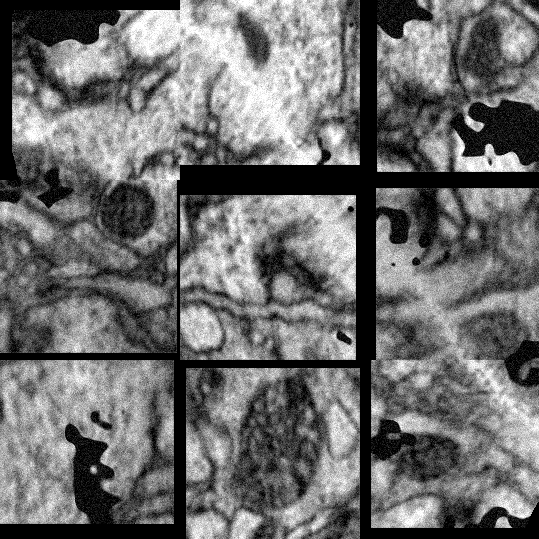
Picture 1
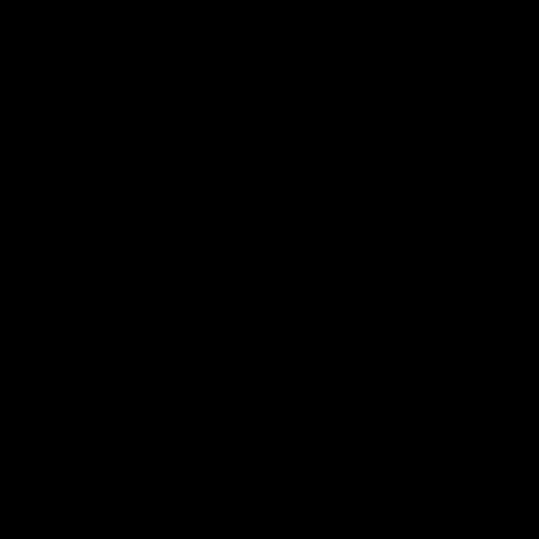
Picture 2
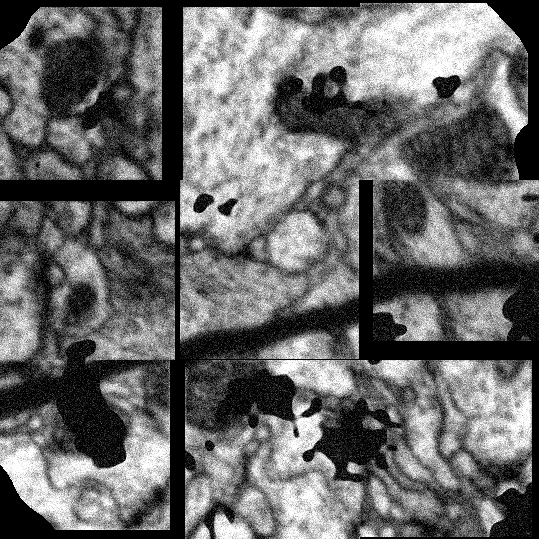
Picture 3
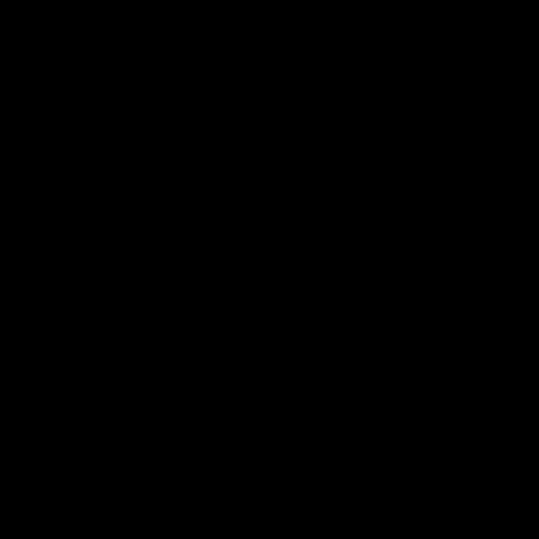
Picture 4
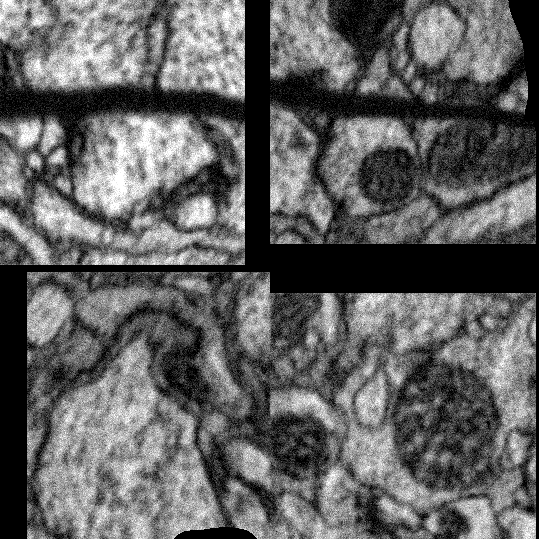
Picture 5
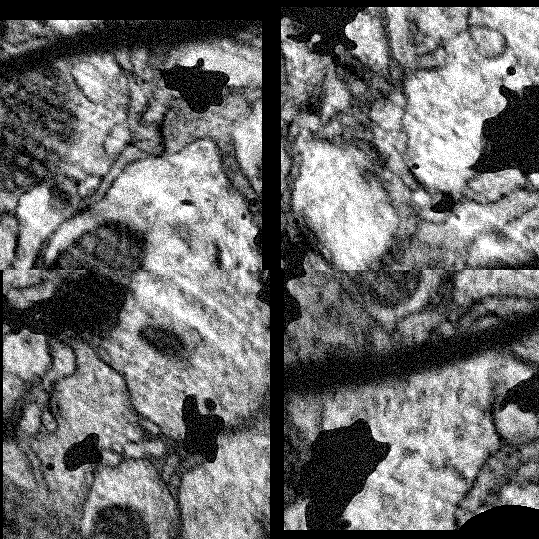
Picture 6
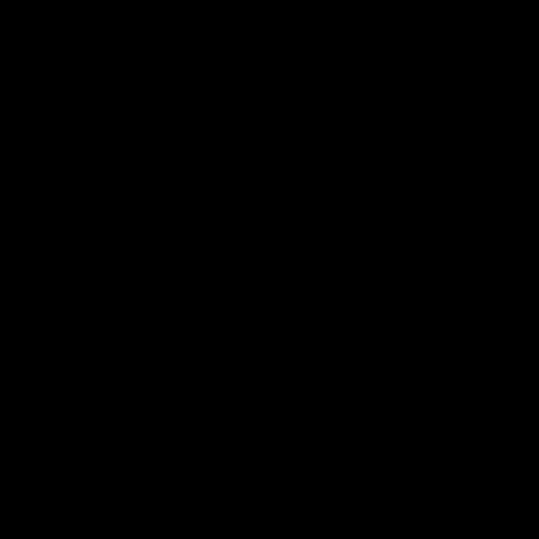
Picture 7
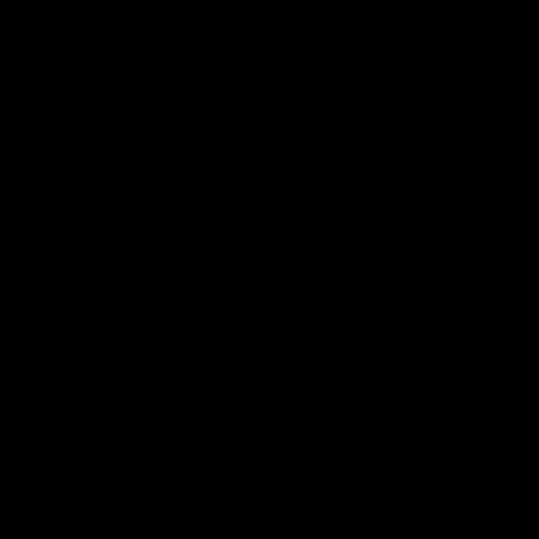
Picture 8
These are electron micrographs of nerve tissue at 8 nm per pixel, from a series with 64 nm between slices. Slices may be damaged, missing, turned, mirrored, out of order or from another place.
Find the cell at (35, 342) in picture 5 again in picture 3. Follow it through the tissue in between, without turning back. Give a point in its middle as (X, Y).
(296, 242)

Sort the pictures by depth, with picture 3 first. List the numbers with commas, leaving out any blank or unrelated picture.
3, 6, 1, 5

